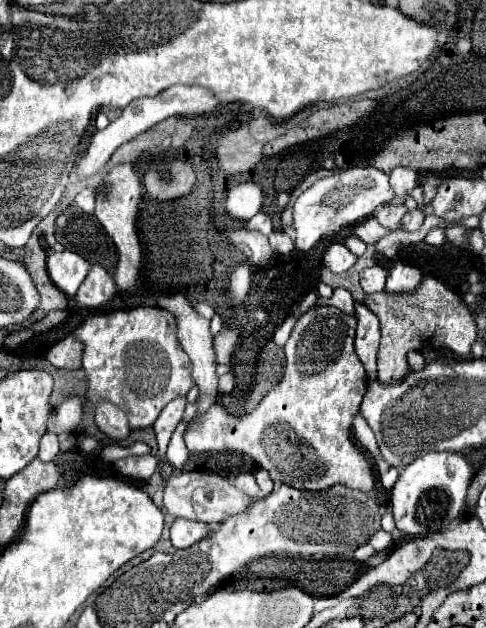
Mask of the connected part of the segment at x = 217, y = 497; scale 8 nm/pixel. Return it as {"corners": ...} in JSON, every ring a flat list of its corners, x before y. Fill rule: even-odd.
{"corners":[[177,472,177,474,173,474,167,480,165,496,163,496,163,504,165,504,167,512,171,512,173,516,207,522,211,526,225,522,233,514,245,512,253,502,257,502,257,498,241,494,229,478,209,474,209,472]]}

